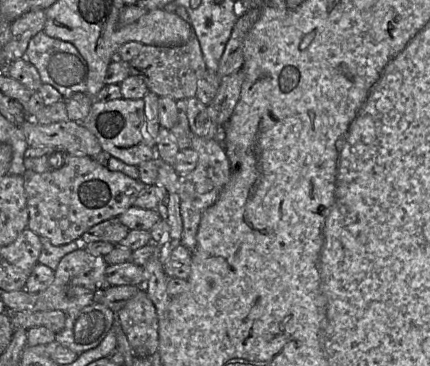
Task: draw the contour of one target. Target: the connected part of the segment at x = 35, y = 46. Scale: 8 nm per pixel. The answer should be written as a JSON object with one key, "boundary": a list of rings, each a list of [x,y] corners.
{"boundary":[[[41,31],[29,41],[24,58],[37,69],[42,83],[57,89],[63,99],[69,99],[75,93],[86,93],[88,64],[72,43],[51,38]]]}

